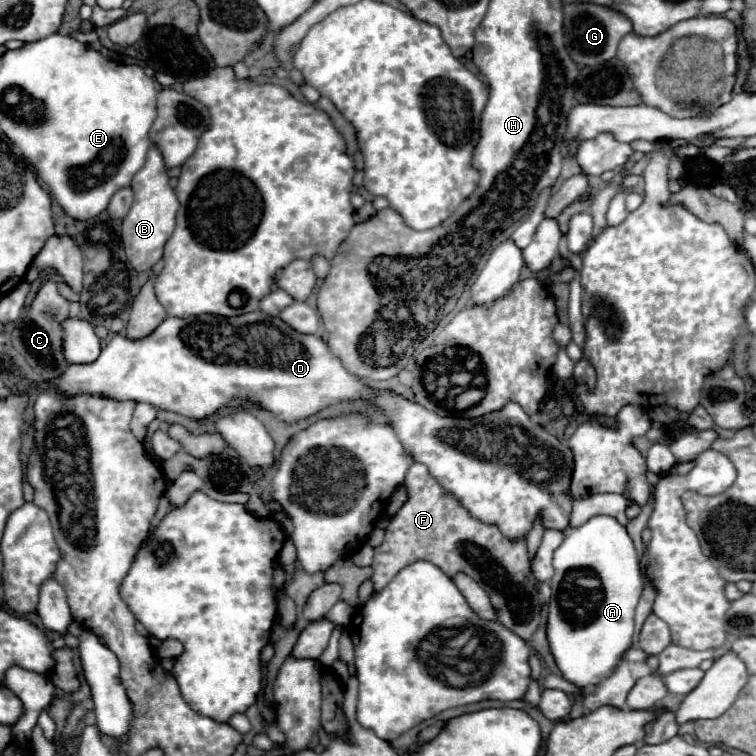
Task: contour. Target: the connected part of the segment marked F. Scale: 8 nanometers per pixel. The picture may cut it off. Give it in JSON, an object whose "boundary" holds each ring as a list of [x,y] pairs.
{"boundary":[[[420,462],[412,464],[404,486],[408,490],[408,500],[390,518],[386,538],[382,546],[374,550],[374,590],[384,588],[384,584],[388,584],[404,566],[416,560],[428,560],[436,564],[448,576],[466,572],[488,592],[498,622],[516,632],[520,638],[530,640],[540,624],[542,604],[536,580],[530,572],[526,540],[510,540],[498,530],[498,526],[484,524],[478,518],[470,516],[468,510],[456,500],[456,496],[444,492],[438,480],[430,476],[428,468]]]}

